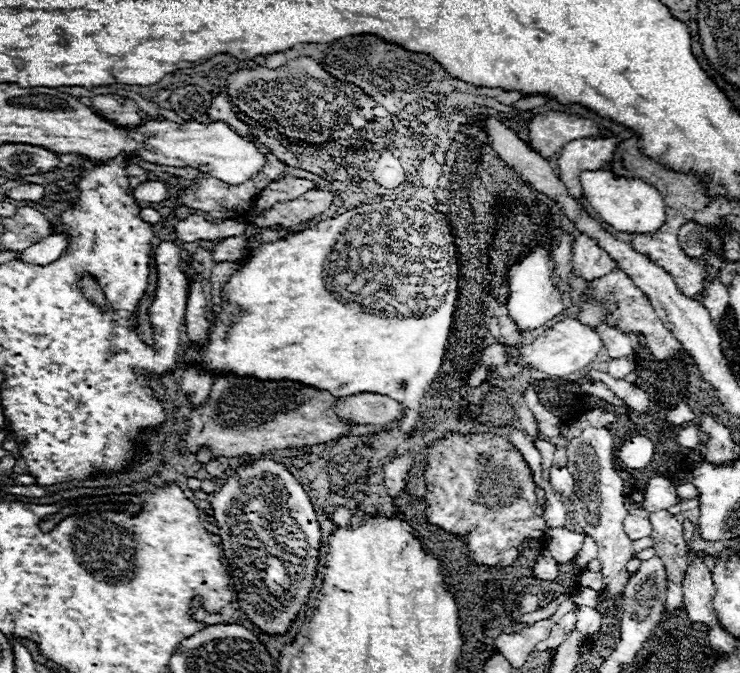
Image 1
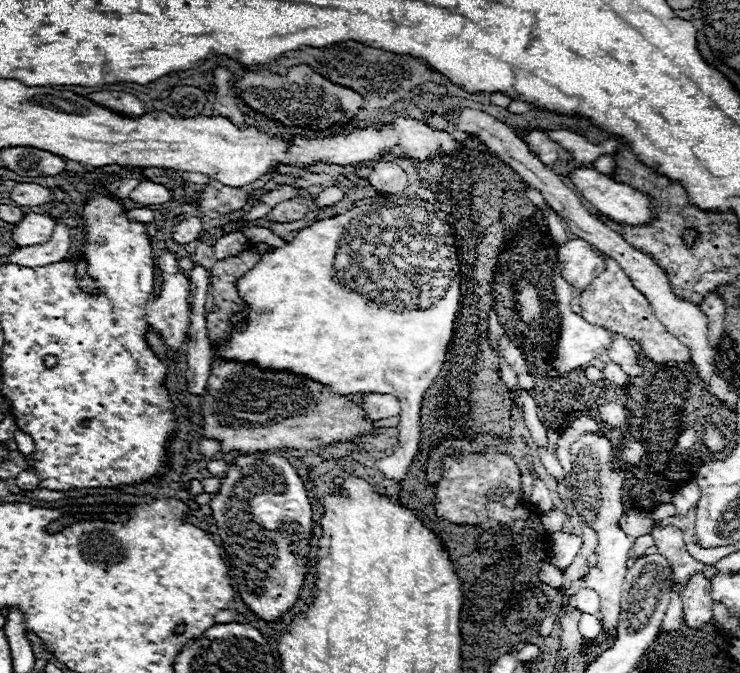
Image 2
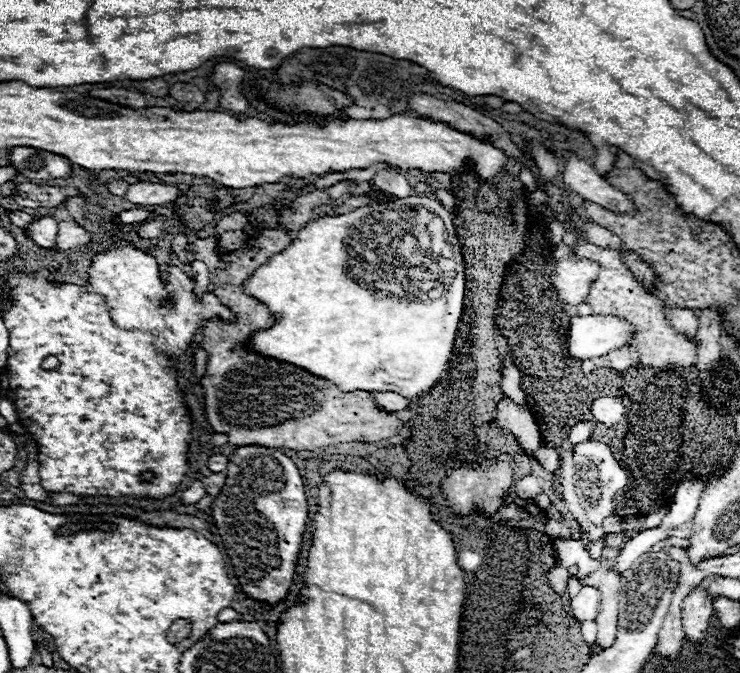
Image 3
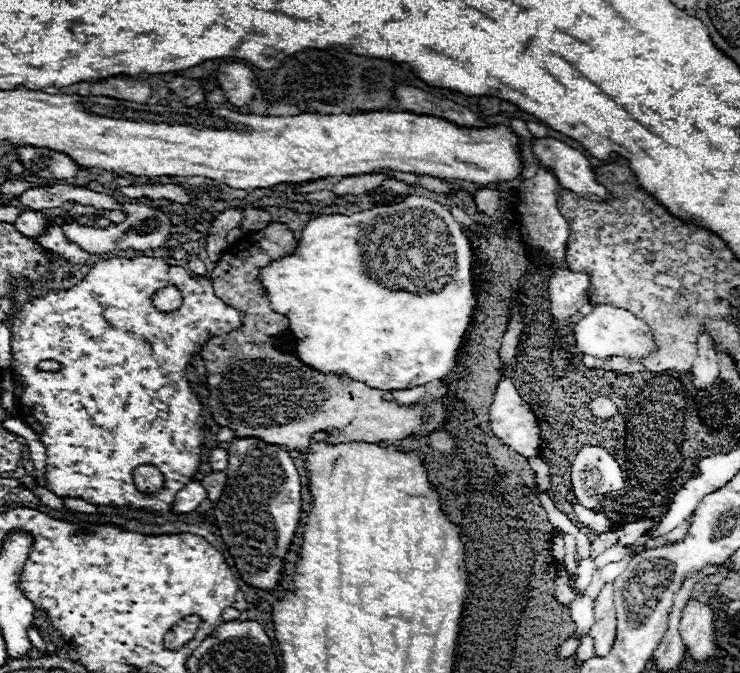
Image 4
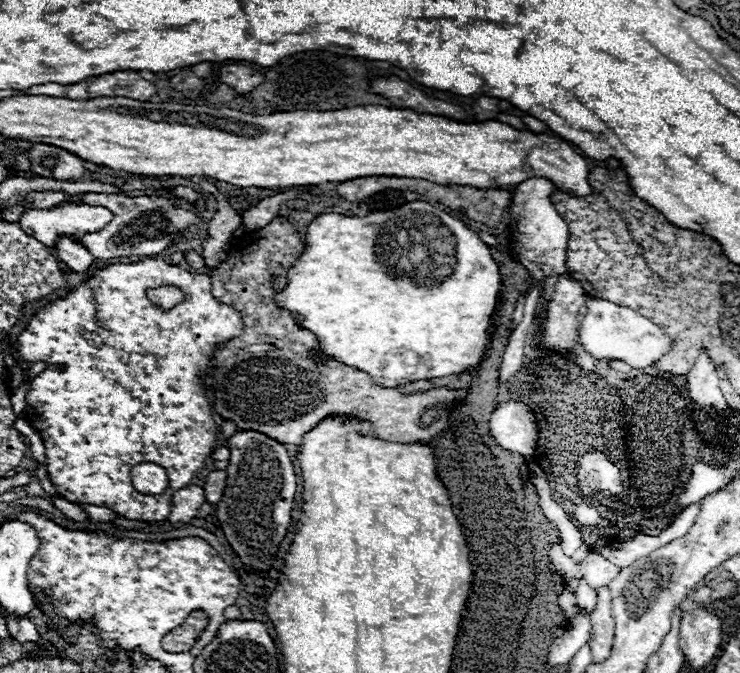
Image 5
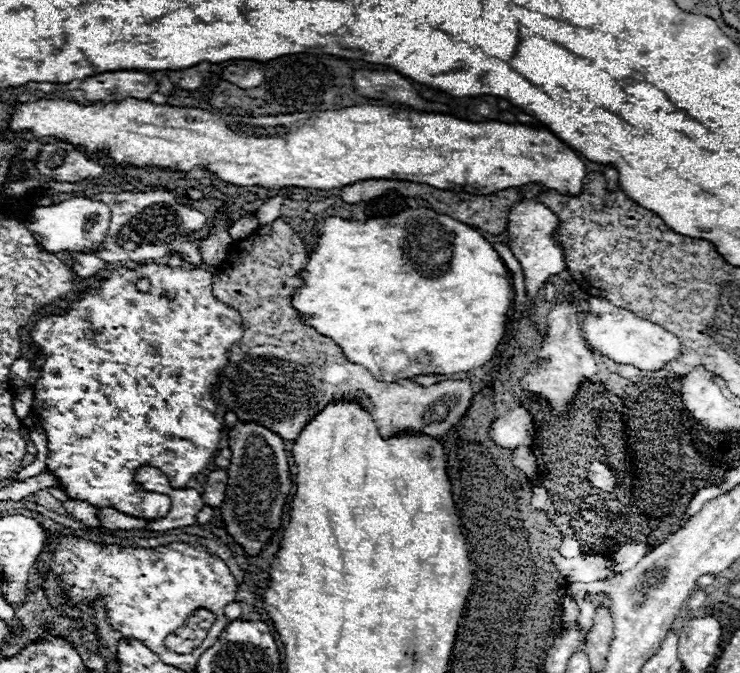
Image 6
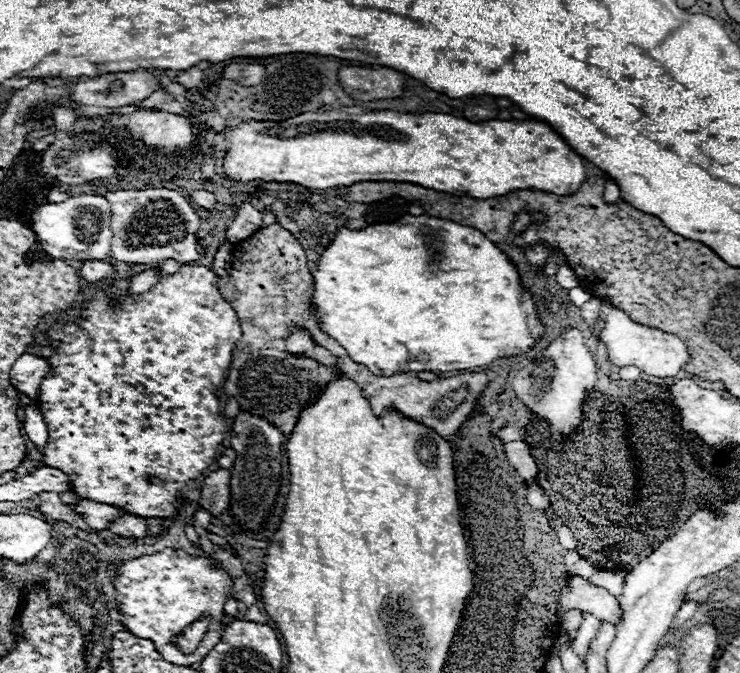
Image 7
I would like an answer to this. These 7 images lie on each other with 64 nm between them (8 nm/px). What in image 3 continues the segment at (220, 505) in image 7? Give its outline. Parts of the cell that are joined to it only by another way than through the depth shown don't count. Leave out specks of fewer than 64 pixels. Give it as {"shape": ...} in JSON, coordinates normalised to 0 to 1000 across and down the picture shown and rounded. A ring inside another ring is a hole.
{"shape":[[[284,704],[284,707],[276,707],[273,710],[273,719],[276,719],[276,728],[284,734],[284,737],[295,737],[295,731],[300,728],[303,722],[303,710],[305,704]]]}

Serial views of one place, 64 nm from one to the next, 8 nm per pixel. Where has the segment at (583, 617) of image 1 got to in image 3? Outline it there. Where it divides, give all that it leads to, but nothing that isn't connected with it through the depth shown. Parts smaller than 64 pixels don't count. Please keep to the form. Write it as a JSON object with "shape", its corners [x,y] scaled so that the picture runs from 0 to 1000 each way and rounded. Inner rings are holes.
{"shape":[[[792,923],[785,926],[785,942],[791,954],[797,960],[804,955],[807,945],[807,930],[803,923]]]}

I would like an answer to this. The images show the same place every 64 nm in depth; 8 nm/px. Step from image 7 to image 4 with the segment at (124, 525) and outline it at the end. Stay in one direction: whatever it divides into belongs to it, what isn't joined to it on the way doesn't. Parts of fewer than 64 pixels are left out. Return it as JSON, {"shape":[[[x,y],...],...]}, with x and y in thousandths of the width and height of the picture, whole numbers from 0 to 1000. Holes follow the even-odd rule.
{"shape":[[[89,737],[89,740],[84,740],[84,743],[86,743],[89,755],[95,755],[95,758],[103,758],[103,761],[116,761],[116,764],[127,764],[127,761],[132,761],[132,755],[130,755],[127,749],[116,746],[116,743],[111,743],[111,740],[97,740],[97,737]]]}

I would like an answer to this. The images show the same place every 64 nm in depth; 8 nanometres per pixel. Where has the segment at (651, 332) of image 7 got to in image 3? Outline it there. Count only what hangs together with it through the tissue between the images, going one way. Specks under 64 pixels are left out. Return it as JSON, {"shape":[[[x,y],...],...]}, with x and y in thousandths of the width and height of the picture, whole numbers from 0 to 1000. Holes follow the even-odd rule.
{"shape":[[[773,470],[770,496],[765,502],[768,529],[776,535],[816,529],[830,517],[851,511],[854,493],[857,484],[851,484],[849,478],[838,478],[835,473]]]}

